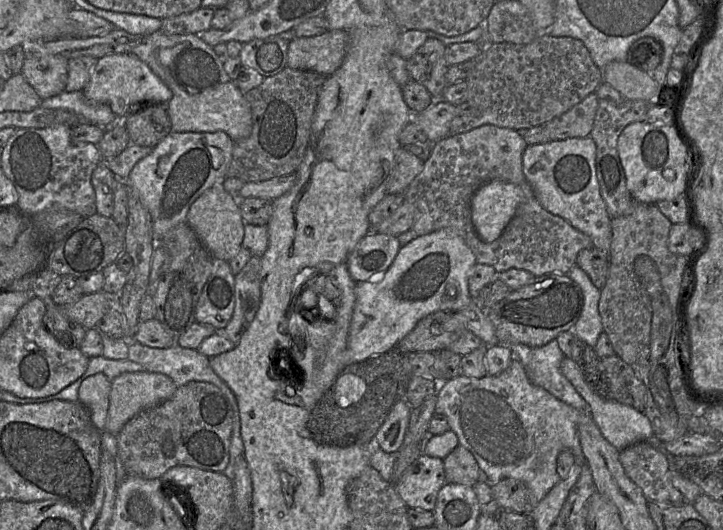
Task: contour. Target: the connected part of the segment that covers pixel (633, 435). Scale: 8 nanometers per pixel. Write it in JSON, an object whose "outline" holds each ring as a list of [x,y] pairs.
{"outline":[[[564,357],[560,364],[560,370],[587,402],[590,416],[597,424],[604,438],[616,449],[622,451],[635,443],[647,441],[654,436],[651,423],[644,412],[638,411],[631,406],[607,400],[599,396],[588,385],[581,369],[573,359]]]}

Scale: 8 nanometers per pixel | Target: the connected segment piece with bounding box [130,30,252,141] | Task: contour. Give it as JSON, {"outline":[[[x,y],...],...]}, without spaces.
{"outline":[[[159,30],[145,35],[130,53],[146,63],[171,90],[172,98],[166,106],[172,132],[223,131],[234,141],[250,136],[250,104],[224,70],[225,57],[218,56],[200,35],[170,35]]]}

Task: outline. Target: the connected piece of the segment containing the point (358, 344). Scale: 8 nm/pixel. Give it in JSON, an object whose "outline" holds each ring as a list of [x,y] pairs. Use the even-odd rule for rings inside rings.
{"outline":[[[449,228],[418,236],[402,246],[387,271],[356,283],[356,300],[343,352],[343,367],[396,348],[428,314],[456,310],[462,305],[464,309],[473,303],[468,280],[476,263],[471,249]],[[457,292],[464,294],[464,300],[450,299]]]}

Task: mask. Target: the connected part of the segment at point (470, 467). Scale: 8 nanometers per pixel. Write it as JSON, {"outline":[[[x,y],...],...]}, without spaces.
{"outline":[[[458,445],[443,462],[447,483],[474,487],[478,482],[480,467],[472,453],[465,447]]]}

